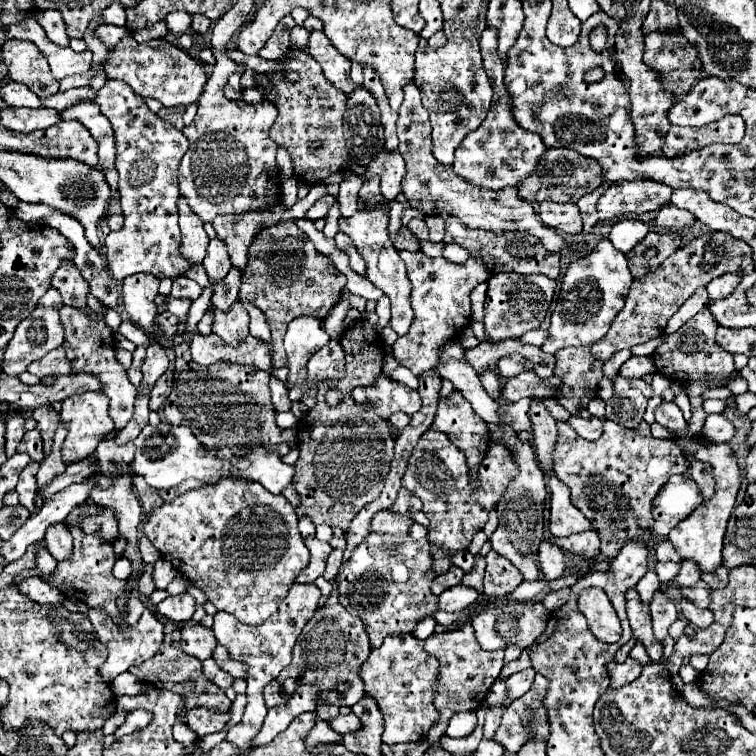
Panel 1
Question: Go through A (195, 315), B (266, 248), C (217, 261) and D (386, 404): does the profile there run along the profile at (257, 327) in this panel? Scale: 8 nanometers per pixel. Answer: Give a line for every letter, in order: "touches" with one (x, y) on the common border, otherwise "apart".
A: apart
B: touches (266, 322)
C: apart
D: apart

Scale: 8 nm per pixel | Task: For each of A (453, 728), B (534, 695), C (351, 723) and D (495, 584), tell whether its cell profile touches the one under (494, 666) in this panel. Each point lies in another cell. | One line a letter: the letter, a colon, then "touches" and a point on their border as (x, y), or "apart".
A: touches (452, 716)
B: apart
C: apart
D: apart

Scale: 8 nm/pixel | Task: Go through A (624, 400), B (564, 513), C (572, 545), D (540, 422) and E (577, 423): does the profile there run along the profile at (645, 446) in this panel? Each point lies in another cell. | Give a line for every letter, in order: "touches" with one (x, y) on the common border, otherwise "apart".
A: touches (622, 424)
B: touches (570, 499)
C: touches (599, 541)
D: touches (554, 446)
E: touches (582, 437)

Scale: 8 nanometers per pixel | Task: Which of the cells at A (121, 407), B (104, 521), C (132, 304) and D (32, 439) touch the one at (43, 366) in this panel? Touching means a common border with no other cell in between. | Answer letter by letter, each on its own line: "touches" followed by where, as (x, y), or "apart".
A: touches (67, 359)
B: apart
C: apart
D: apart

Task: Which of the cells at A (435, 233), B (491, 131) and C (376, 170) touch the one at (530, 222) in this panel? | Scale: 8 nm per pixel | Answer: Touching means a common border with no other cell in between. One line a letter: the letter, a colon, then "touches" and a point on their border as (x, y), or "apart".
A: touches (433, 215)
B: touches (479, 185)
C: touches (405, 168)

